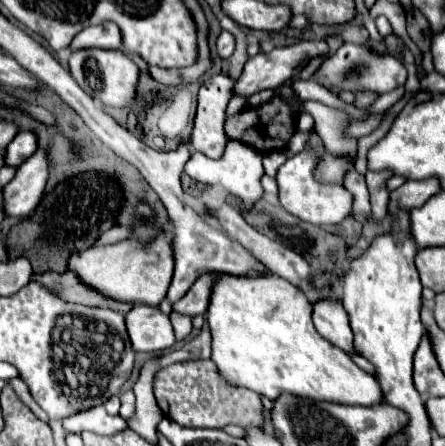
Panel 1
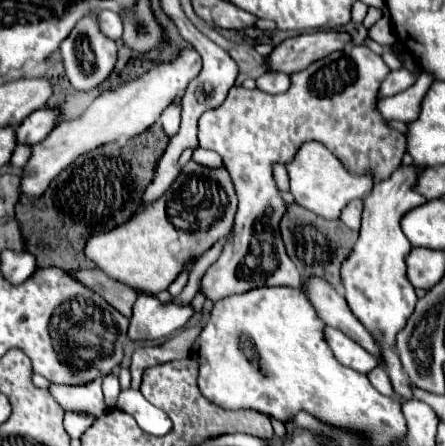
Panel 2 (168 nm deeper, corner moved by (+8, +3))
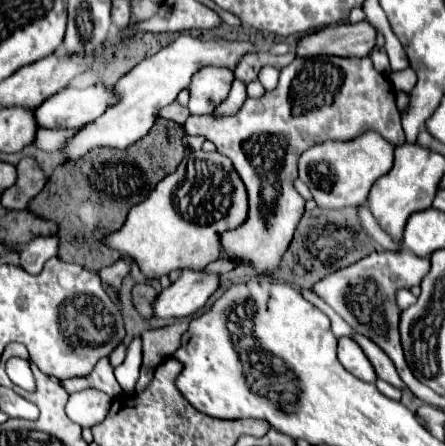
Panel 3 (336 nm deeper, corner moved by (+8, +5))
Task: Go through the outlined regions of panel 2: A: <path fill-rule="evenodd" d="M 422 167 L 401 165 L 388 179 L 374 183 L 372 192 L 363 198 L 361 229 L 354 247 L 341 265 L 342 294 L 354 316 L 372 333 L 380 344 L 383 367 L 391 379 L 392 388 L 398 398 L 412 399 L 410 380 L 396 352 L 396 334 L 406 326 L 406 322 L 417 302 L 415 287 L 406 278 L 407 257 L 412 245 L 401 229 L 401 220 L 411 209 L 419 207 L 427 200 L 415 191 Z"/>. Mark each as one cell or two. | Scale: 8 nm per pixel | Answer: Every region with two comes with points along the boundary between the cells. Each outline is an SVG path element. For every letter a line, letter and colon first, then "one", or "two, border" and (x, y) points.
A: one

